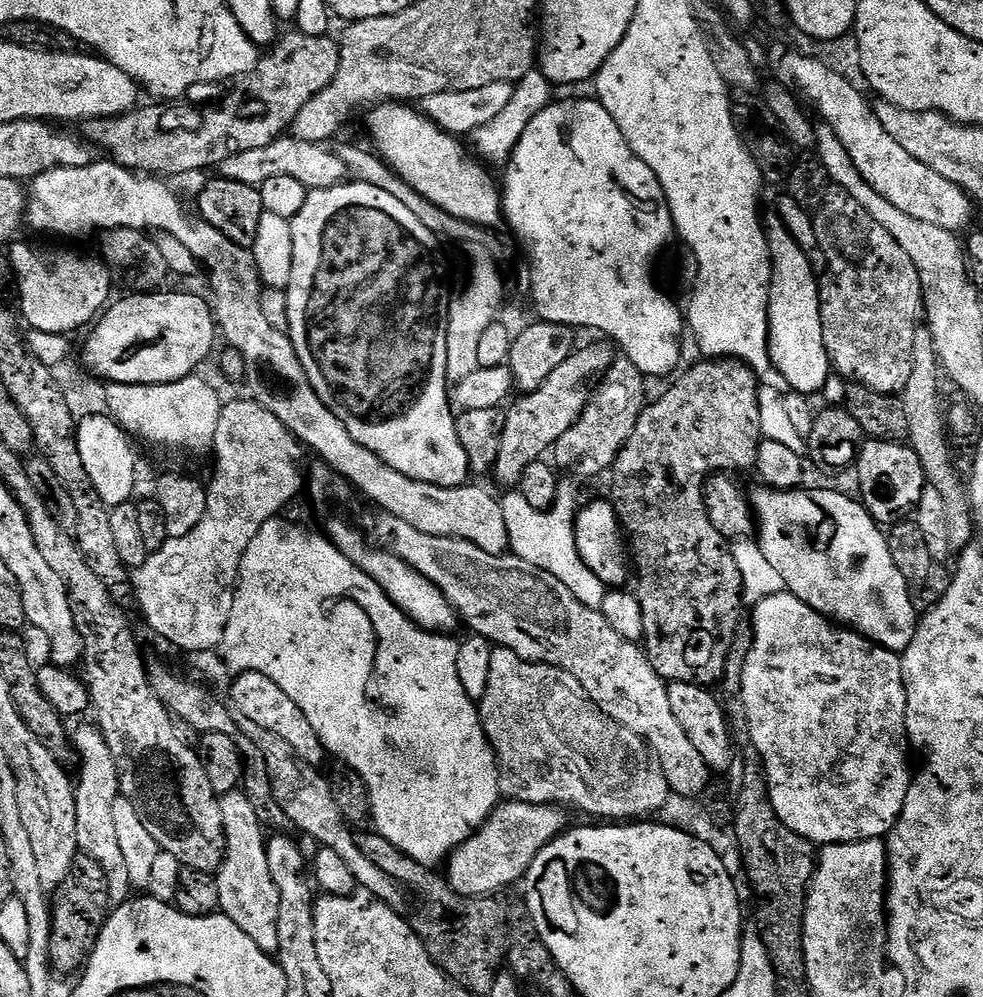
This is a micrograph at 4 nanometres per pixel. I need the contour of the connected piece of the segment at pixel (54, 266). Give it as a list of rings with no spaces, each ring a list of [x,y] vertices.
[[[15,244],[11,245],[10,268],[14,273],[14,284],[16,280],[20,287],[18,312],[29,329],[50,334],[72,334],[75,328],[88,323],[91,325],[101,315],[102,309],[109,303],[108,295],[114,289],[107,264],[99,259],[79,256],[76,252]]]

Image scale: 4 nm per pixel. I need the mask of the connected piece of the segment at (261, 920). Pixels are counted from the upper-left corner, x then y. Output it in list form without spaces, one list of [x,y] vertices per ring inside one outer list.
[[[243,790],[227,793],[220,801],[222,810],[222,826],[226,834],[226,850],[224,861],[220,863],[220,871],[215,873],[220,899],[219,911],[246,934],[246,938],[253,940],[264,952],[275,954],[278,950],[278,889],[274,886],[274,878],[270,878],[270,866],[266,863],[266,829],[260,823],[258,814],[254,814],[254,806],[246,798]]]

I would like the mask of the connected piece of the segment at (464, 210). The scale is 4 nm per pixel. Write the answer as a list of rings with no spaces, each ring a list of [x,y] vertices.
[[[385,102],[377,104],[368,116],[368,132],[376,143],[375,151],[402,179],[428,199],[436,207],[440,207],[448,215],[465,220],[468,223],[479,224],[489,230],[495,229],[496,223],[502,220],[502,192],[492,181],[487,167],[466,147],[463,139],[444,132],[433,120],[428,119],[423,111],[414,109],[404,102]]]

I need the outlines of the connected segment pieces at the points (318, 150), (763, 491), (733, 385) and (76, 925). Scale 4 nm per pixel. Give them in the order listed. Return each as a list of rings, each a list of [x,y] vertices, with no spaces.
[[[285,134],[270,142],[270,146],[258,146],[258,150],[246,150],[246,154],[234,154],[234,158],[226,158],[226,162],[220,164],[218,172],[223,179],[257,186],[270,178],[295,178],[297,182],[302,182],[304,188],[311,190],[343,184],[350,171],[331,147],[302,142],[291,134]]]
[[[756,486],[750,492],[750,508],[758,525],[758,543],[762,554],[766,554],[766,562],[782,574],[785,589],[806,602],[806,606],[886,650],[903,654],[916,633],[918,613],[908,593],[906,578],[898,574],[898,566],[890,558],[888,538],[881,525],[873,520],[859,499],[852,497],[851,500],[828,488],[804,491],[779,492],[777,488]]]
[[[704,358],[701,361],[701,364],[696,364],[693,368],[686,369],[687,367],[685,367],[671,381],[673,384],[653,404],[652,401],[645,403],[642,414],[638,418],[638,426],[634,426],[634,434],[630,434],[626,446],[622,446],[618,458],[611,466],[612,493],[610,493],[610,499],[620,519],[620,526],[624,530],[626,544],[630,549],[630,560],[634,565],[634,584],[636,580],[634,595],[641,606],[642,626],[644,627],[642,647],[648,653],[650,666],[654,666],[654,670],[666,682],[686,682],[687,684],[713,686],[712,684],[718,683],[717,685],[719,685],[725,679],[724,667],[732,649],[734,634],[738,630],[738,622],[742,619],[740,608],[745,607],[745,602],[744,591],[742,590],[742,574],[738,574],[738,562],[734,562],[734,554],[729,541],[725,540],[722,534],[718,534],[718,530],[714,530],[714,526],[710,526],[710,518],[706,518],[704,482],[713,474],[736,474],[732,472],[744,472],[747,468],[748,471],[755,469],[762,439],[760,431],[761,385],[756,384],[758,376],[757,373],[752,371],[752,367],[740,360]]]
[[[83,854],[77,855],[70,874],[50,896],[52,933],[50,934],[50,962],[60,974],[79,973],[88,963],[90,953],[96,949],[100,931],[110,915],[108,883],[98,862]]]

